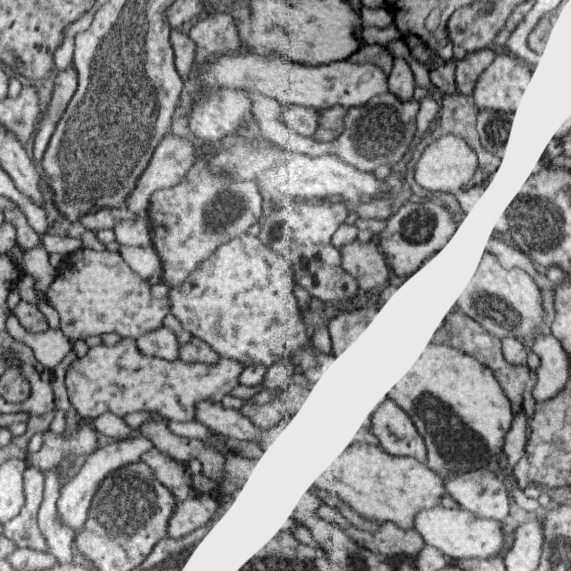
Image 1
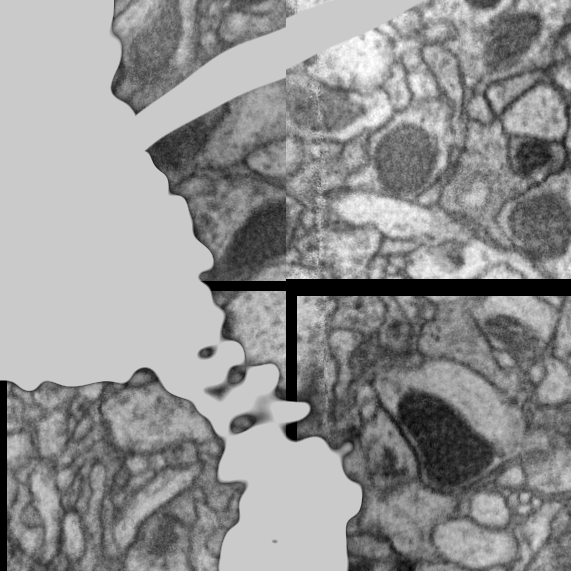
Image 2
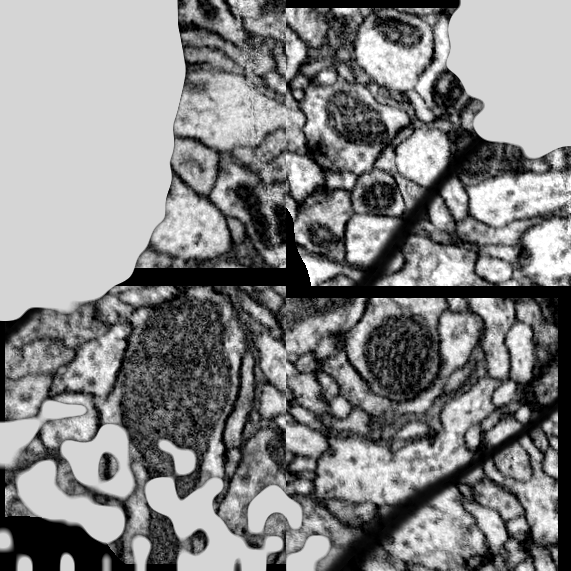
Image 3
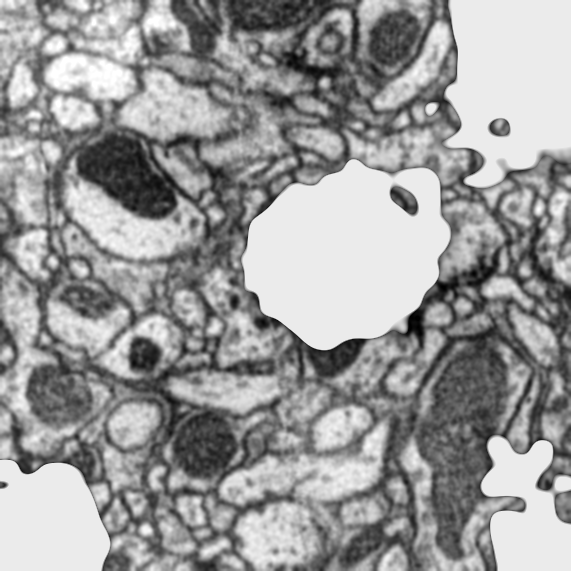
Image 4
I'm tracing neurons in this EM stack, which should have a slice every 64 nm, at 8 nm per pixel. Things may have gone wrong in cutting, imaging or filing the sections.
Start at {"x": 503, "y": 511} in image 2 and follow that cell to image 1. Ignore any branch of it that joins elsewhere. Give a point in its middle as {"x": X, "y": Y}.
{"x": 478, "y": 491}

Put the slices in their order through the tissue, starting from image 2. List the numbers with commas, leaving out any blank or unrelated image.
2, 4, 1, 3

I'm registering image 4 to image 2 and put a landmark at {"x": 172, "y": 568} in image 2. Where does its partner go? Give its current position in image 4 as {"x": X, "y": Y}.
{"x": 378, "y": 12}

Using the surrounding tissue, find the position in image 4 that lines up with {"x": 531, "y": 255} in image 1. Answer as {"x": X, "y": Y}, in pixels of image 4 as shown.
{"x": 60, "y": 359}

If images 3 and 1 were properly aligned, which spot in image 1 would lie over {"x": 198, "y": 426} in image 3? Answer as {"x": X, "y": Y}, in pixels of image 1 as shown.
{"x": 92, "y": 98}

